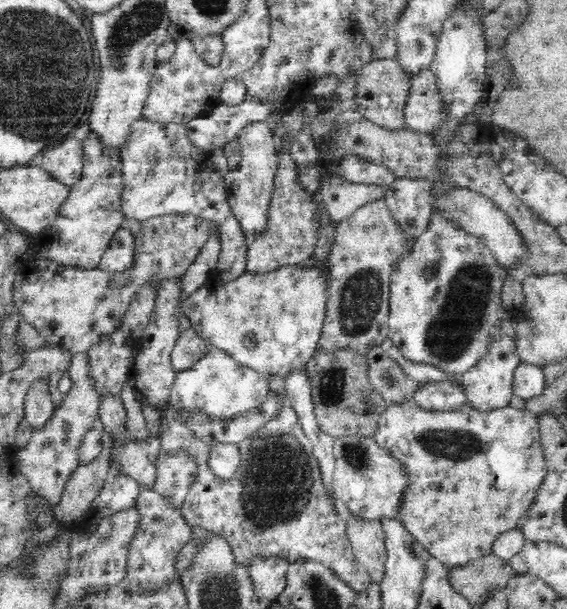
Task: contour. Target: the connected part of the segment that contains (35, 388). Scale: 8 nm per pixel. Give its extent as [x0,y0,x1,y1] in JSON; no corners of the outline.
[26,379,55,432]

